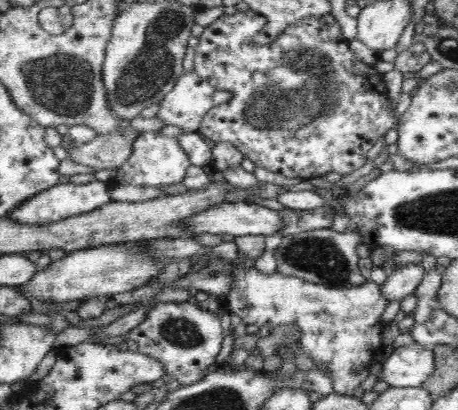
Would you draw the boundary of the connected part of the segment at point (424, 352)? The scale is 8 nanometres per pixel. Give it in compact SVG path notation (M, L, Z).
M417 342L400 346L386 357L380 380L390 387L419 387L435 369L434 350Z

